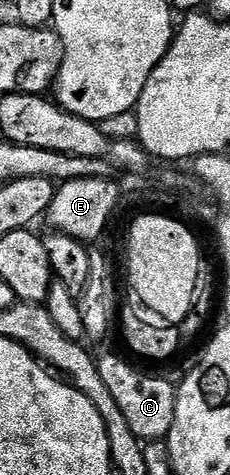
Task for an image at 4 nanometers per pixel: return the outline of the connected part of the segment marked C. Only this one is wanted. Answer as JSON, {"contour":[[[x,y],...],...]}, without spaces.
{"contour":[[[116,353],[99,354],[98,364],[110,395],[114,395],[126,423],[130,423],[130,431],[134,431],[134,435],[144,443],[165,440],[170,427],[174,427],[177,386],[171,385],[164,377],[151,377],[150,374],[135,369]]]}

